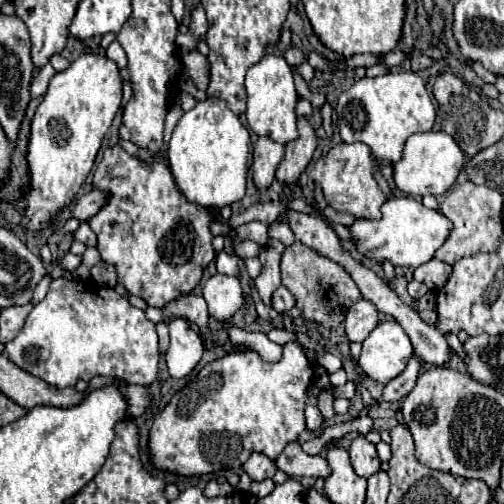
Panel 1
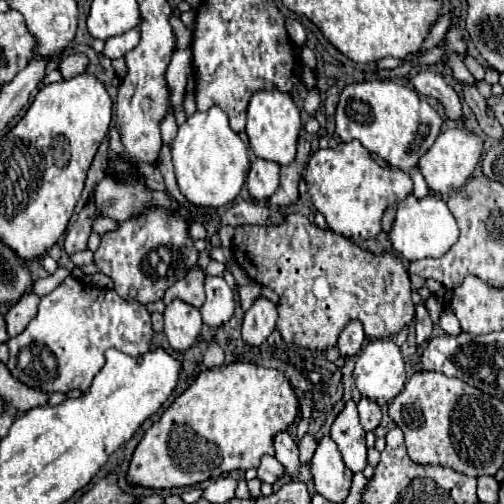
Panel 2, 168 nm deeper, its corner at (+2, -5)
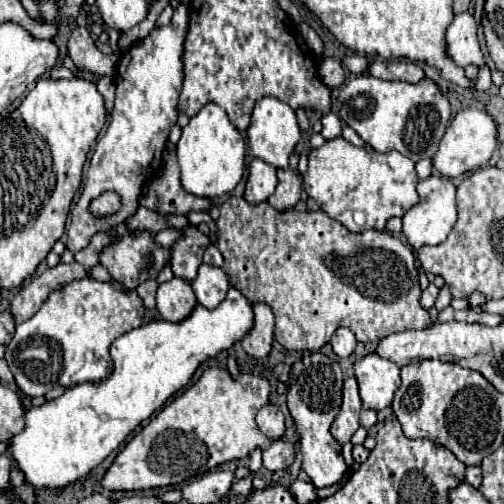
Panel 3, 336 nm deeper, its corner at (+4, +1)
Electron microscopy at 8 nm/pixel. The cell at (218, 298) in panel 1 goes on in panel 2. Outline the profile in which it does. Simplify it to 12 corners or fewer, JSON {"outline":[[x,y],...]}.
{"outline":[[206,276],[200,314],[218,328],[234,314],[234,292],[222,276]]}

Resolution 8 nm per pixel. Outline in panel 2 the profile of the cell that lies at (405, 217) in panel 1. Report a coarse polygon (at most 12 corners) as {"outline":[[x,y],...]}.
{"outline":[[442,198],[398,206],[392,252],[440,258],[460,232]]}

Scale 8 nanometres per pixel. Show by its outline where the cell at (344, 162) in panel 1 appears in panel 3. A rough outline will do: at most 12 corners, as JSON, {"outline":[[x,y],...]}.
{"outline":[[342,136],[308,156],[306,194],[352,232],[420,202],[414,162]]}

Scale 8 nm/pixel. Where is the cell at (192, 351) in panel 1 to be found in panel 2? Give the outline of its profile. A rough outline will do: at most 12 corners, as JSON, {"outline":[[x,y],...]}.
{"outline":[[172,300],[164,308],[164,332],[174,350],[200,336],[200,310]]}

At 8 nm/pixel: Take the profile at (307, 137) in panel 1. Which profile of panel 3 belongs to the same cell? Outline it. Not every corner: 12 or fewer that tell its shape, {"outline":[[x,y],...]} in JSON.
{"outline":[[298,154],[290,168],[278,170],[276,192],[268,202],[276,210],[288,210],[300,200],[302,178]]}

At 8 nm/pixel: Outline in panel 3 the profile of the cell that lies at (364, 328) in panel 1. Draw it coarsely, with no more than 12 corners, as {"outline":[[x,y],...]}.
{"outline":[[338,328],[330,344],[336,356],[346,358],[358,342],[352,330]]}

